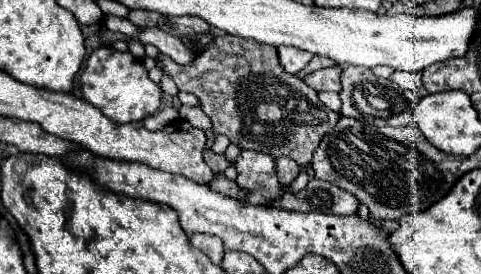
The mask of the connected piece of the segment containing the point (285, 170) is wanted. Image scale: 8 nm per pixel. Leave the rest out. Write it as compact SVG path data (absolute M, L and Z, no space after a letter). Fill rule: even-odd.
M277 158L277 176L281 184L289 184L299 176L299 166L291 158Z

